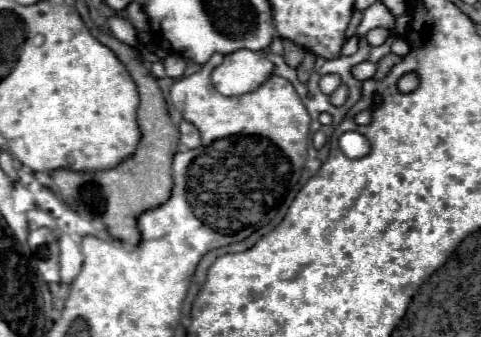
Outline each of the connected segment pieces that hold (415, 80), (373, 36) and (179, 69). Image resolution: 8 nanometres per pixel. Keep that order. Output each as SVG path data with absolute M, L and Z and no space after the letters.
M407 72L397 80L397 90L403 94L413 92L419 86L419 74L417 72Z
M373 28L373 30L365 36L365 40L367 40L369 46L381 46L389 36L391 36L391 30L385 30L385 28Z
M167 56L165 58L165 70L167 70L167 76L171 78L181 78L183 72L185 72L185 60L181 56Z

